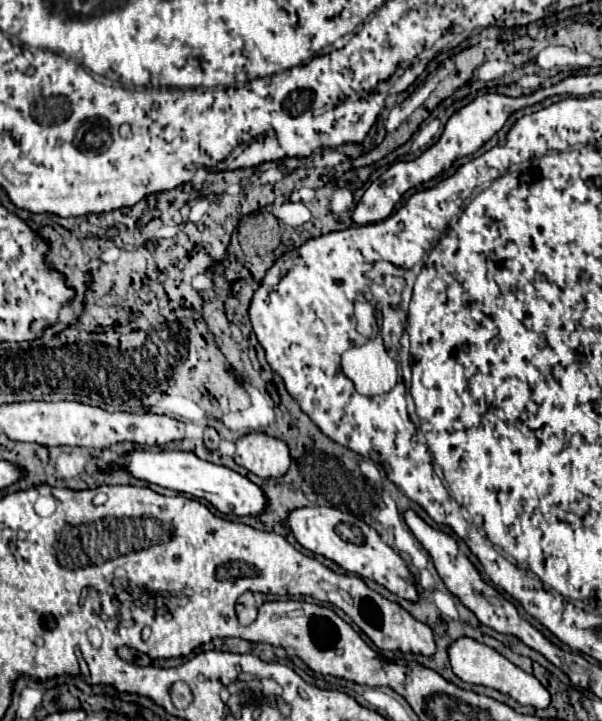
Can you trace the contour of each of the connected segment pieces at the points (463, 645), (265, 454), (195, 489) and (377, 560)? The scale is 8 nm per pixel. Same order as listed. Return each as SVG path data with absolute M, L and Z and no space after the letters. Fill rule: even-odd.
M458 639L458 643L450 645L448 653L450 653L452 671L462 681L498 689L498 691L502 691L502 693L506 693L506 695L510 695L512 699L518 701L518 685L522 685L522 669L512 665L506 657L498 655L498 651L494 651L492 647L486 647L484 643L478 643L474 639Z
M248 433L236 441L234 461L258 477L282 477L290 467L288 445L266 433Z
M134 449L134 451L126 453L124 457L126 457L124 469L132 477L142 479L146 483L166 487L166 489L174 489L174 491L180 491L180 493L186 493L192 497L202 497L226 515L242 515L242 509L244 509L244 515L258 515L266 507L266 497L258 485L254 485L252 481L248 481L246 477L242 477L240 473L236 473L228 467L214 465L210 461L202 461L194 453Z
M300 507L288 513L288 517L284 519L284 525L294 533L296 541L304 549L324 555L326 559L332 559L342 567L348 567L350 573L356 573L364 579L372 579L384 585L388 591L396 593L398 597L404 597L408 601L418 599L414 579L404 559L392 547L382 543L380 535L372 527L368 527L364 521L356 519L354 515L342 513L332 507Z

